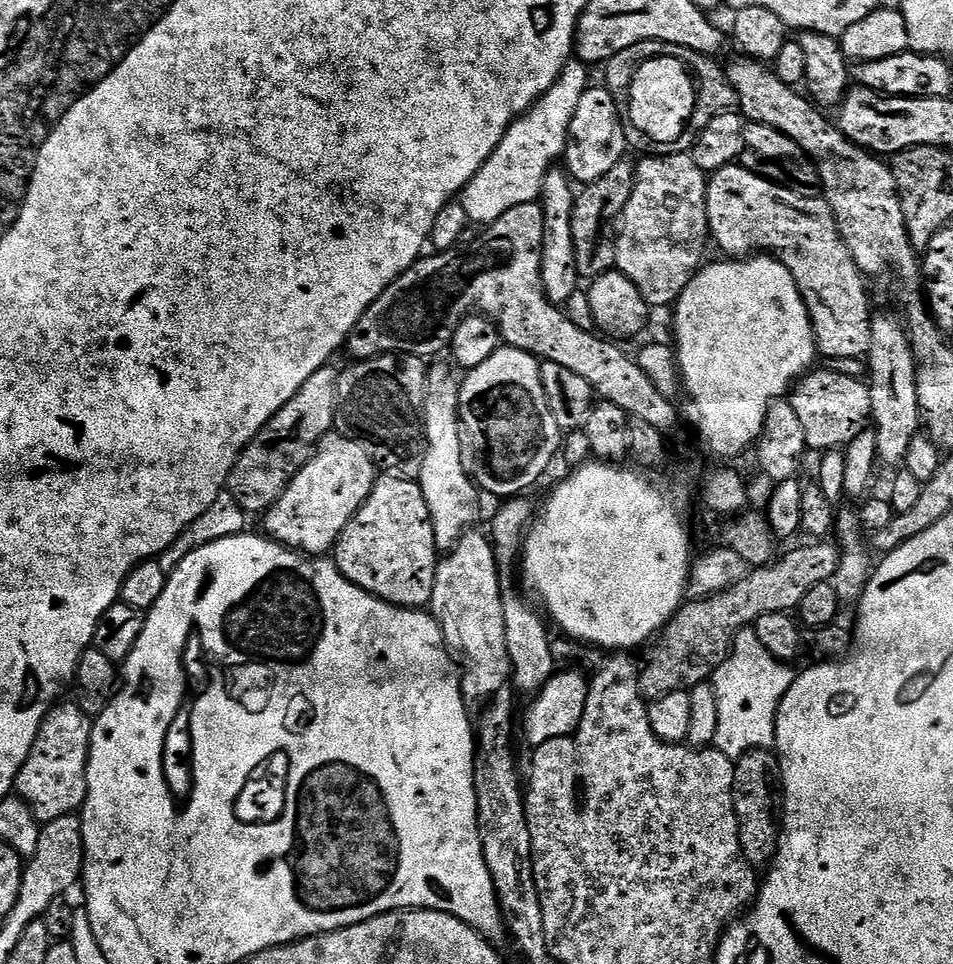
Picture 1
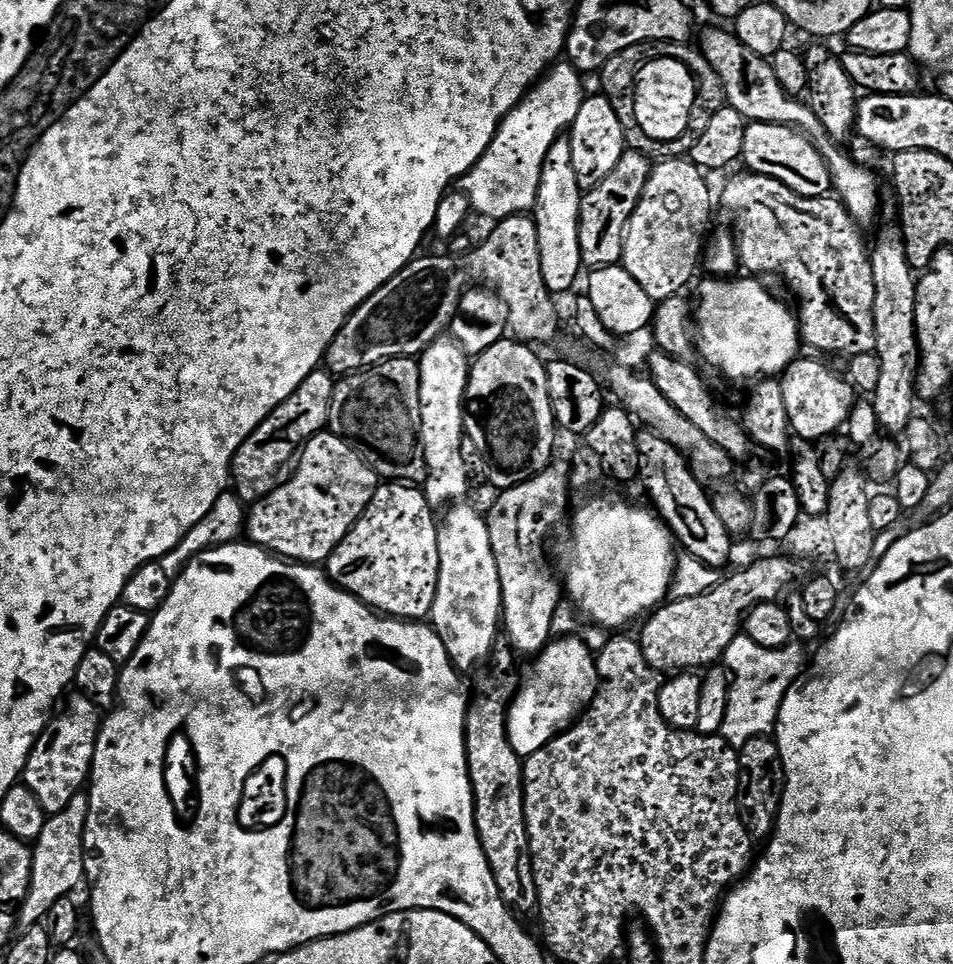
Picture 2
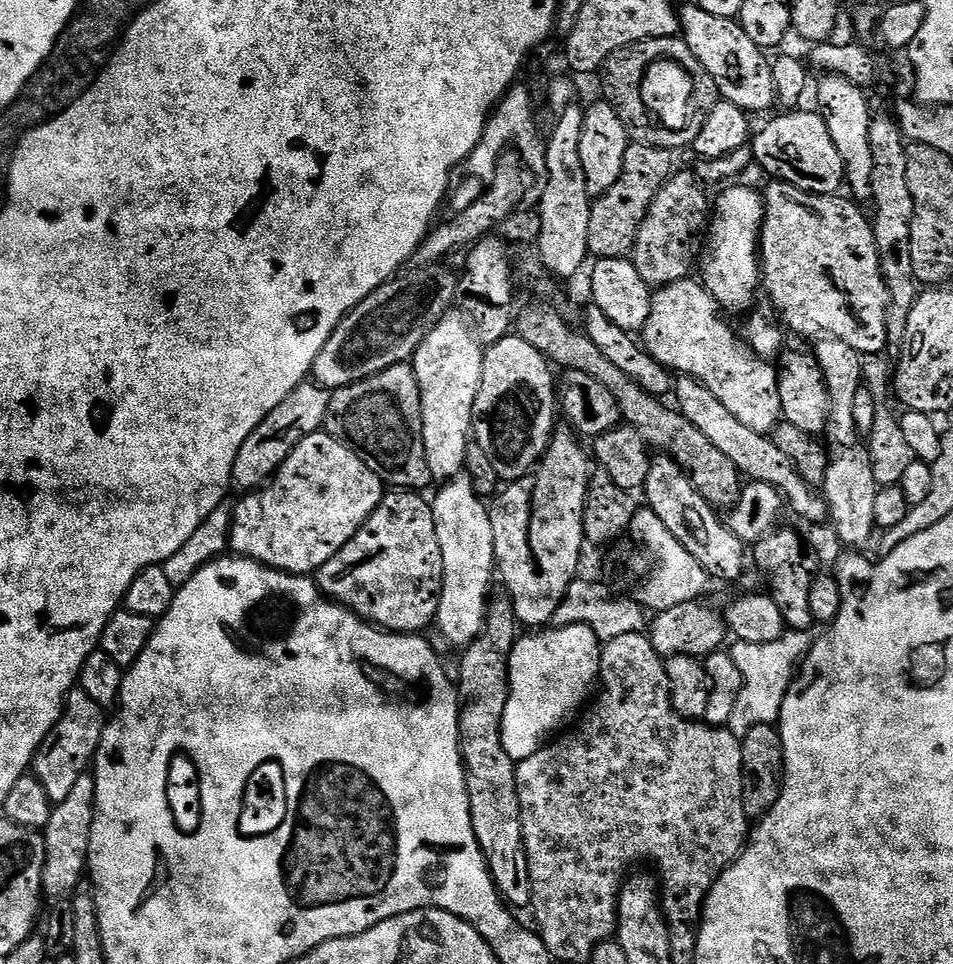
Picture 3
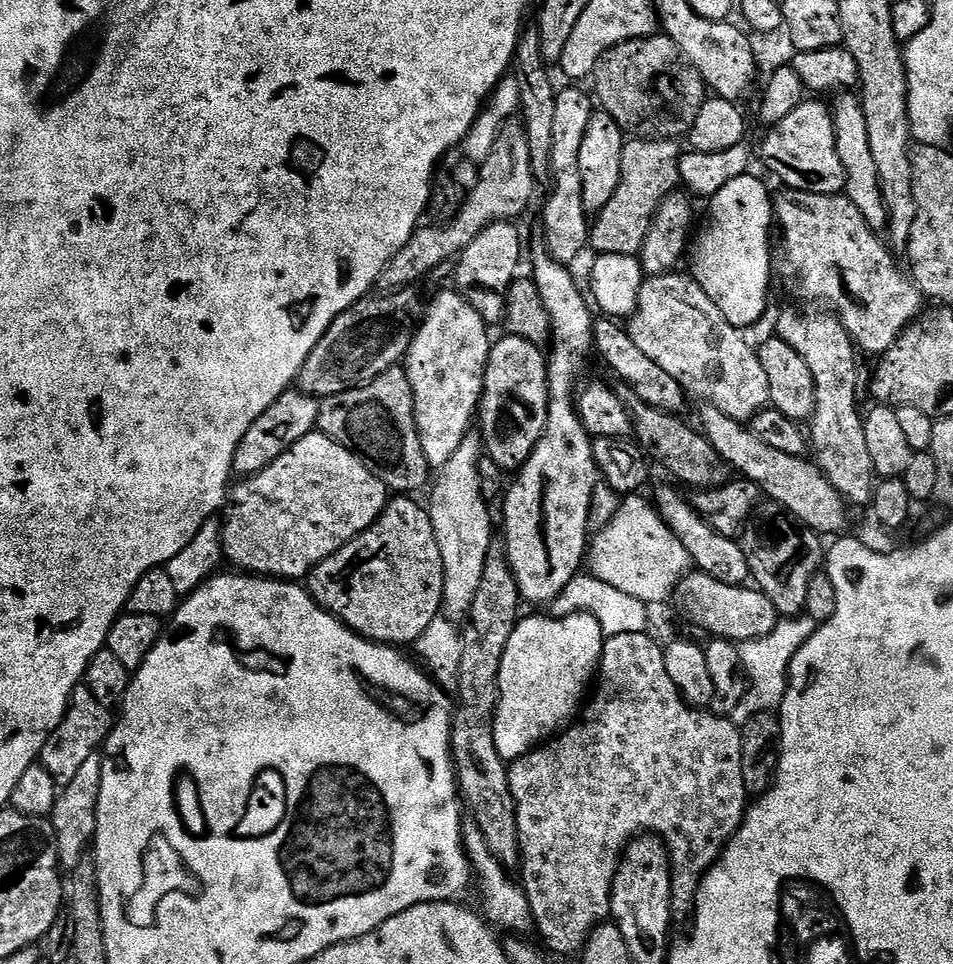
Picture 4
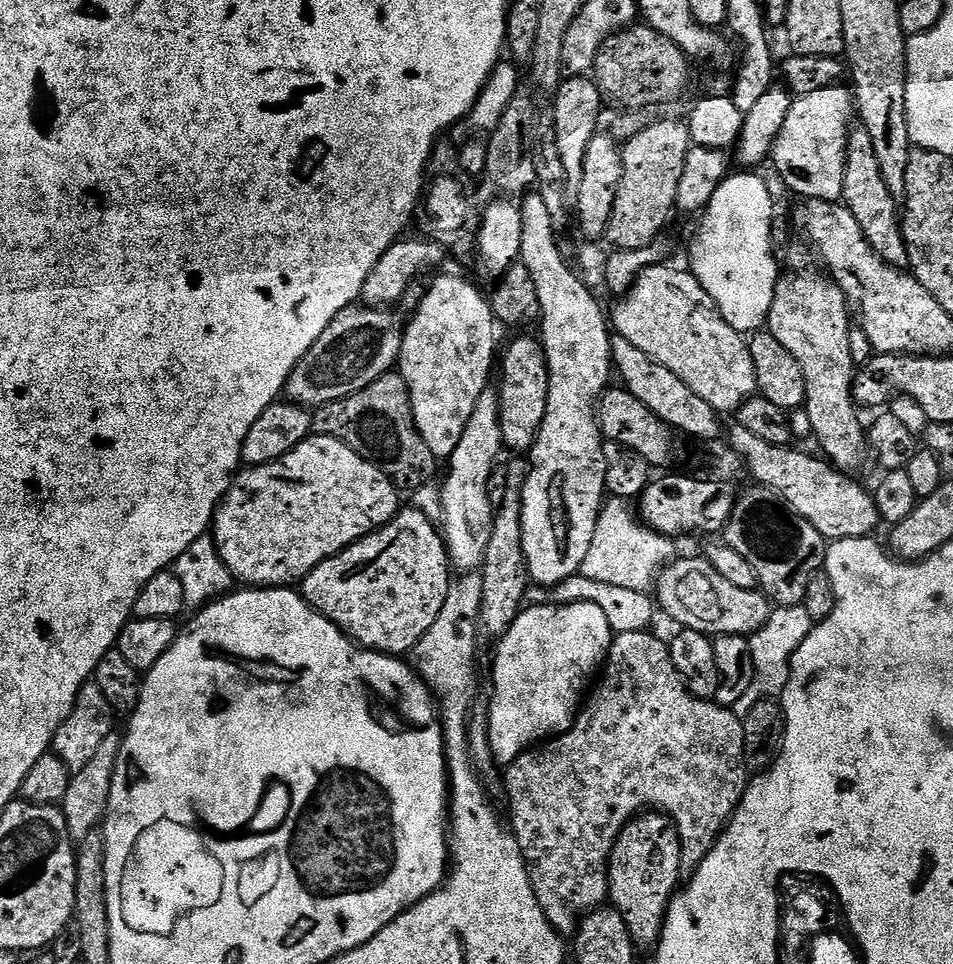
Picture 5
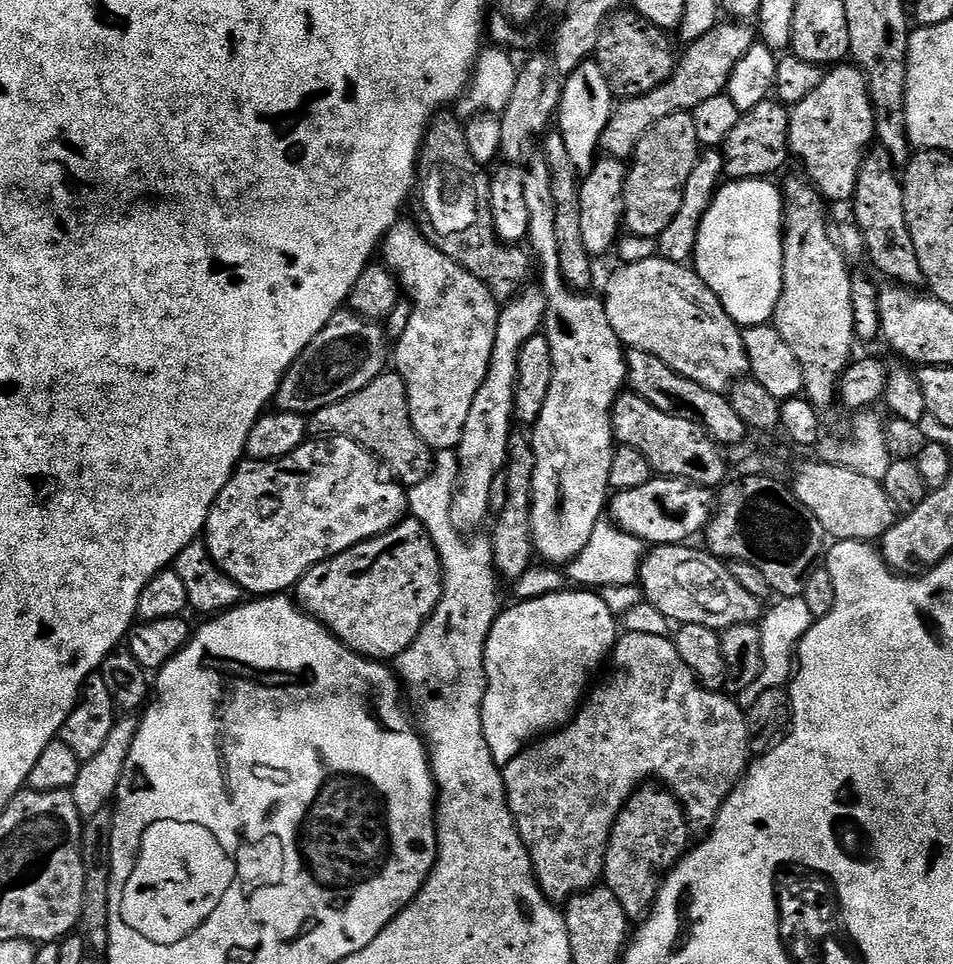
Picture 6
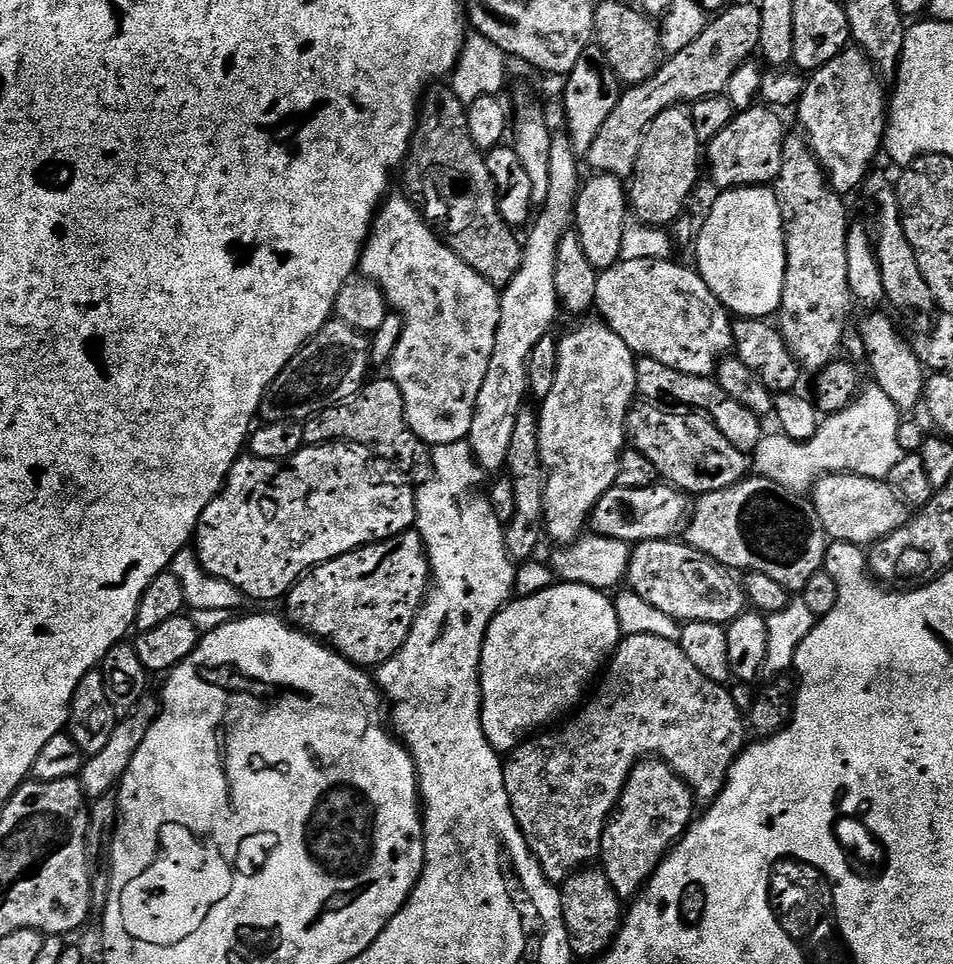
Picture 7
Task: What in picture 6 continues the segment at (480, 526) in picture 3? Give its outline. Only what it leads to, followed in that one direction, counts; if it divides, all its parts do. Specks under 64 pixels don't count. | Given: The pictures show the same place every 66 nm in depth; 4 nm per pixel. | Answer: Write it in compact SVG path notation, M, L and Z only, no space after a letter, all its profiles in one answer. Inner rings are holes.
M529 286L519 296L509 300L500 308L498 330L494 338L494 354L490 354L490 366L486 370L486 378L482 378L482 386L478 386L478 394L474 394L474 402L470 406L470 414L466 418L466 426L462 426L462 442L458 449L460 458L460 479L456 492L452 496L452 520L461 530L476 528L490 516L490 485L494 478L502 475L508 463L508 444L514 435L514 417L516 414L516 383L518 382L518 354L522 354L522 346L530 342L543 329L546 314L546 298L539 287Z

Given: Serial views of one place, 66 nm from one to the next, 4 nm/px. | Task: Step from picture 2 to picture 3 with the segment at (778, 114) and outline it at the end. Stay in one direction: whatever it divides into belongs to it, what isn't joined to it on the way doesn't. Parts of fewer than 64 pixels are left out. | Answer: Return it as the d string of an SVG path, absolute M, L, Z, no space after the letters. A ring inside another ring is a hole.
M692 2L679 9L680 32L690 46L690 54L702 62L702 70L714 78L714 86L718 86L721 97L729 100L746 113L771 113L777 107L774 74L765 49L754 46L754 42L746 35L746 30L730 18L718 18L715 14L706 14L699 3Z

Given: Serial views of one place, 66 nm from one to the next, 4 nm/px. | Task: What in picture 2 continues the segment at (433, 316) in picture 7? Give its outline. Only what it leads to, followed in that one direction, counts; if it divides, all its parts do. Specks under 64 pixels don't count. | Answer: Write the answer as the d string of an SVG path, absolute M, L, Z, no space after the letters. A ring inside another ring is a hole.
M451 338L434 341L418 357L420 366L420 401L422 402L422 430L420 441L428 467L428 479L422 491L433 509L463 501L470 491L465 463L462 462L464 431L464 395L468 389L470 357Z

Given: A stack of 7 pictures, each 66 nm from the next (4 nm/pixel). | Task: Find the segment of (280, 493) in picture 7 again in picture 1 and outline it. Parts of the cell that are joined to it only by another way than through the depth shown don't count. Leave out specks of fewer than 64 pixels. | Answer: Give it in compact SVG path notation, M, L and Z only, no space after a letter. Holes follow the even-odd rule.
M335 430L329 432L327 436L320 439L315 452L309 456L302 470L298 470L290 486L286 486L282 498L274 502L269 512L263 513L263 535L284 545L285 548L291 548L293 552L303 552L313 558L320 558L331 553L335 549L342 530L346 530L346 526L352 521L356 511L366 502L370 490L376 485L377 475L376 463L370 458L370 454L366 454L366 450L362 450L362 446L358 446L358 442L350 442L350 438L341 436Z

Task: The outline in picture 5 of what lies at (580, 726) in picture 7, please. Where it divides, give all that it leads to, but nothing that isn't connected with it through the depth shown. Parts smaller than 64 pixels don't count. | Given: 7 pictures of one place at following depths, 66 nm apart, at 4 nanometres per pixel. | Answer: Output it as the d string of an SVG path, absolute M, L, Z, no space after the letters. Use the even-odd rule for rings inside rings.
M645 630L641 632L622 633L617 635L612 641L610 650L608 651L608 658L602 668L602 677L604 681L600 685L591 689L590 695L587 697L586 703L581 707L579 716L576 717L576 725L569 732L564 732L562 735L555 738L549 738L542 744L536 745L534 748L529 748L512 764L507 765L503 769L504 772L504 792L508 795L508 808L512 811L512 824L510 820L510 831L515 836L520 852L524 855L524 861L528 867L530 874L530 882L534 886L534 898L538 898L538 906L542 906L542 914L546 914L546 922L550 922L550 926L554 926L554 930L560 933L561 936L568 938L575 933L576 929L580 927L580 921L588 915L589 912L595 912L597 908L601 907L608 900L608 860L612 856L612 851L616 845L616 839L620 837L620 832L626 825L636 816L641 815L645 810L655 810L663 812L665 816L672 818L672 823L675 824L676 829L680 832L680 866L685 873L691 874L695 872L697 866L706 858L706 854L710 854L710 850L718 842L718 838L724 833L725 828L728 827L728 821L732 819L732 814L735 812L737 806L740 804L740 799L744 796L744 791L748 789L750 783L750 773L748 770L748 763L744 757L744 722L741 717L737 716L735 711L730 708L723 708L718 703L711 700L699 700L694 694L690 694L690 690L685 686L684 680L678 674L678 670L674 666L674 658L670 654L668 644L665 641L660 641L658 637L651 636L652 632Z

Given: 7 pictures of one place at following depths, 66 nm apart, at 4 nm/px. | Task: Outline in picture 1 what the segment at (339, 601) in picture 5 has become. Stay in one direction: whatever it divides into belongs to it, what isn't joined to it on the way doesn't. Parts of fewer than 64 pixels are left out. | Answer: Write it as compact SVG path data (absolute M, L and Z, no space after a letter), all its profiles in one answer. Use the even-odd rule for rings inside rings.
M399 474L377 475L376 485L370 490L366 502L356 511L346 530L342 530L334 549L334 559L336 569L347 580L372 596L387 604L394 604L397 608L427 609L434 594L438 549L434 526L430 522L430 510L426 506L426 498L419 483Z

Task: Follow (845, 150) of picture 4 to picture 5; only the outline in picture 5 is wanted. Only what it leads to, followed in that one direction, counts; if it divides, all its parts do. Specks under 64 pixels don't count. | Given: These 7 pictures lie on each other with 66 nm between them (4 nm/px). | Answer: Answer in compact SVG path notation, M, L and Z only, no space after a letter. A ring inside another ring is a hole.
M863 126L853 127L848 133L846 178L842 202L850 210L850 214L858 218L858 226L862 226L862 234L866 234L866 242L870 242L873 250L891 268L907 269L908 247L904 237L902 208L897 196L890 194L890 186L886 186L886 178L882 176L882 169L878 166L878 154L874 151L874 141Z

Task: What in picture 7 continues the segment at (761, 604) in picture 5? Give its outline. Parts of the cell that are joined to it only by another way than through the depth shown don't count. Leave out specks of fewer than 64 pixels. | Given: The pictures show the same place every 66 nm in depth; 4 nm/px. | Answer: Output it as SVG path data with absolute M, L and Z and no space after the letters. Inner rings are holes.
M679 539L651 540L635 545L631 549L628 562L626 584L631 592L638 594L642 602L650 602L654 610L662 610L662 614L670 614L670 618L681 622L714 622L728 625L746 610L746 597L739 579L735 580L733 573L723 564L717 564L706 554L694 550L689 544Z

